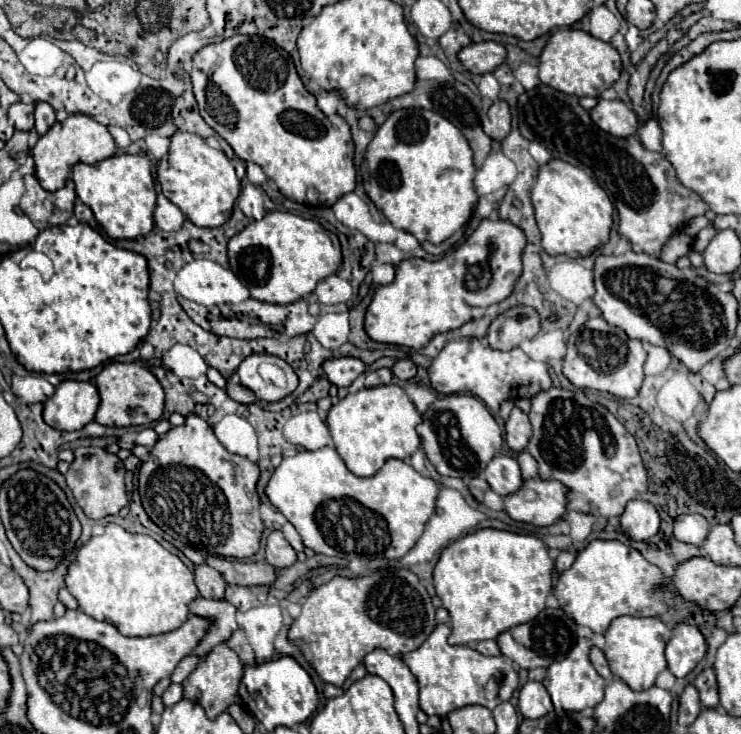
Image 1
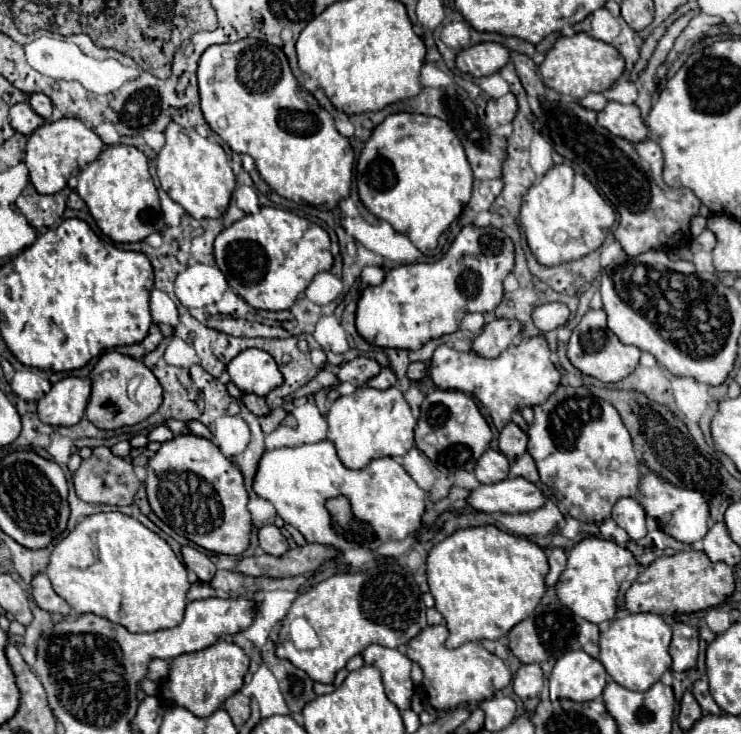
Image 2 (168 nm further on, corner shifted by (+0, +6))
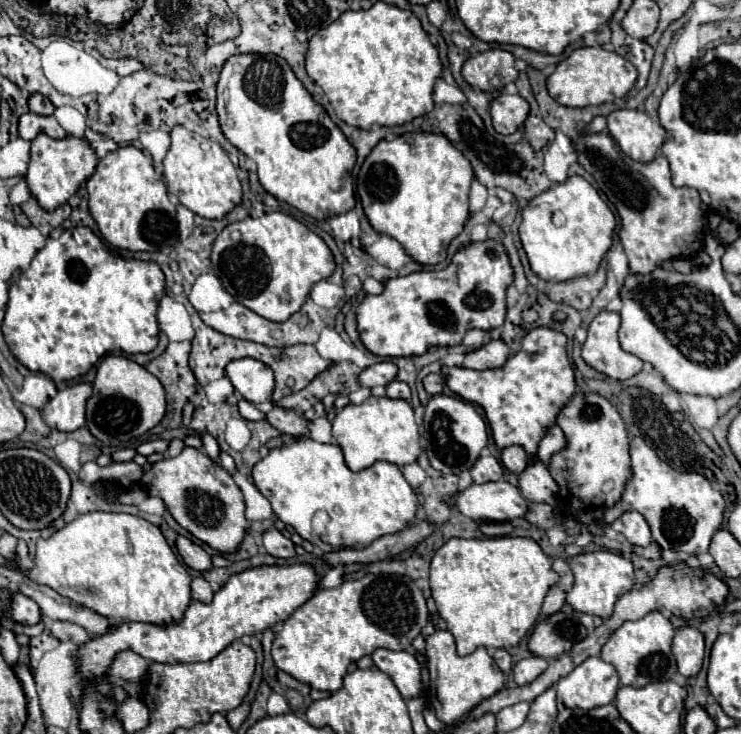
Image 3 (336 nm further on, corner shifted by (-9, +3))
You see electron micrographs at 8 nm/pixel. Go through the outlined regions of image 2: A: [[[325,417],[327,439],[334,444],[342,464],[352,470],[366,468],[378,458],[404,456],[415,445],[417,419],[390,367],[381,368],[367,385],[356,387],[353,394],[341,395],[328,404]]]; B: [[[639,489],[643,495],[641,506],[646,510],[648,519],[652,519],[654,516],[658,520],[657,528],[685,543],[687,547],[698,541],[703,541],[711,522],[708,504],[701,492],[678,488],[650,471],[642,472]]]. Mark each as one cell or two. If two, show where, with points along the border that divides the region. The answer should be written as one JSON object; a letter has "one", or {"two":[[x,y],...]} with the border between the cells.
{"A":{"two":[[366,385],[380,389],[396,385]]},"B":"one"}

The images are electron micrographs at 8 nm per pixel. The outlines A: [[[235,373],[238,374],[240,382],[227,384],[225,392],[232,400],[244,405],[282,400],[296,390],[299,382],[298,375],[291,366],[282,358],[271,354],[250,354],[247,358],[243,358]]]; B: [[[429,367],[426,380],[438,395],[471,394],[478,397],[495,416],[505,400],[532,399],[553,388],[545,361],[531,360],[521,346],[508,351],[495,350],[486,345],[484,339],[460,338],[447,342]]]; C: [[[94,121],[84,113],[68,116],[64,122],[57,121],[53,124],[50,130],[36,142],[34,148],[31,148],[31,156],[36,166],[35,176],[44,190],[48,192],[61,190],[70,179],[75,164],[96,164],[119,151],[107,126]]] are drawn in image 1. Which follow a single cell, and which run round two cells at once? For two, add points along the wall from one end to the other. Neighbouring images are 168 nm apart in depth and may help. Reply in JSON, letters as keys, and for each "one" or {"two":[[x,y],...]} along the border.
{"A":{"two":[[239,383],[247,387],[260,402]]},"B":"one","C":"one"}

